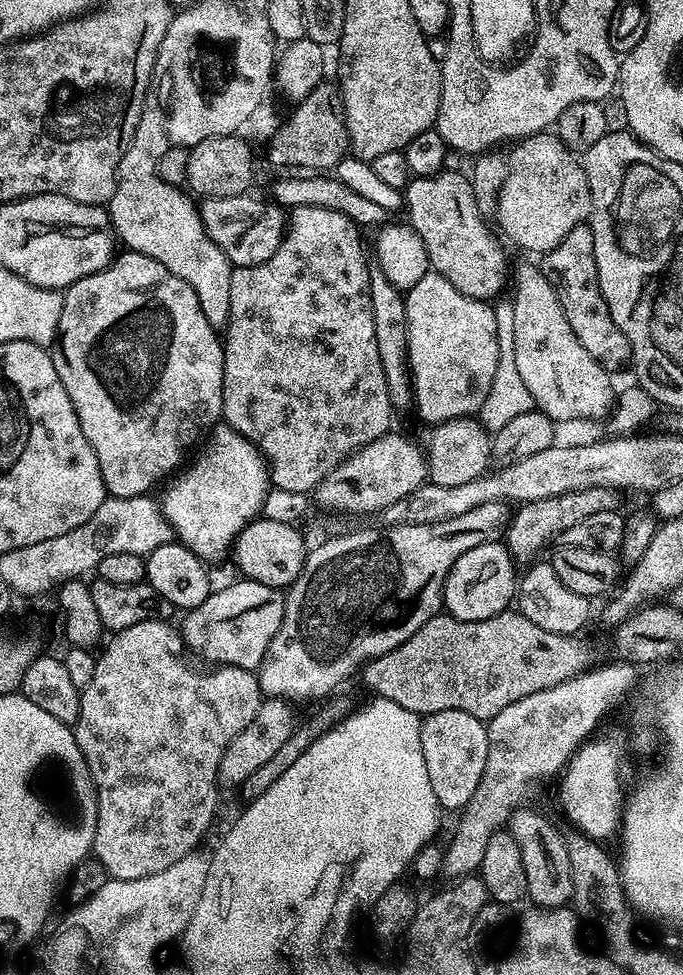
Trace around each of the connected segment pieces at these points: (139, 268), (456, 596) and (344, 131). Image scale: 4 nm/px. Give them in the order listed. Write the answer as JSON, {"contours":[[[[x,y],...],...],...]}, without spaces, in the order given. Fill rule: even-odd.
{"contours":[[[[131,250],[121,251],[107,268],[74,282],[69,288],[63,289],[62,295],[62,318],[58,318],[58,330],[51,349],[52,361],[54,370],[58,370],[58,378],[62,378],[62,386],[66,386],[66,394],[70,394],[70,402],[78,414],[78,426],[82,426],[82,434],[86,434],[86,442],[90,442],[94,458],[98,458],[98,466],[104,479],[104,491],[108,496],[118,498],[134,498],[151,493],[151,488],[163,476],[171,477],[185,463],[184,455],[188,448],[197,447],[196,439],[200,435],[203,437],[221,419],[224,410],[224,345],[221,337],[217,329],[212,328],[210,322],[206,322],[206,314],[202,314],[198,294],[194,294],[194,290],[190,290],[190,286],[186,286],[182,278],[170,274],[170,270],[162,266],[162,262],[154,262],[154,258]]],[[[503,543],[474,546],[474,550],[466,550],[458,562],[448,571],[444,583],[443,611],[447,615],[458,618],[462,622],[478,622],[482,618],[494,618],[494,614],[509,611],[516,600],[518,587],[518,568],[514,557]]],[[[321,84],[308,93],[305,99],[295,105],[292,116],[273,134],[266,154],[269,162],[284,170],[303,170],[306,172],[324,172],[335,169],[349,149],[348,127],[342,113],[343,100],[339,91],[332,85]]]]}

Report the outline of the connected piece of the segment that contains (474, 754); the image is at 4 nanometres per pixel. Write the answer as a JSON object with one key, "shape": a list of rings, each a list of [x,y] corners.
{"shape":[[[438,710],[423,717],[420,722],[422,758],[426,758],[426,774],[430,774],[430,786],[441,809],[462,810],[466,802],[478,790],[482,770],[486,770],[488,730],[485,721],[466,714],[466,710]]]}

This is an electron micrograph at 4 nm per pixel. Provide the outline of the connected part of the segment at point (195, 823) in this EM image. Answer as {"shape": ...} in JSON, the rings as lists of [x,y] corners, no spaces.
{"shape":[[[167,619],[147,620],[134,626],[126,626],[126,630],[115,633],[111,637],[108,649],[97,655],[94,666],[94,678],[90,678],[90,686],[80,693],[80,713],[74,725],[76,741],[84,755],[86,766],[92,775],[92,785],[96,787],[96,833],[92,839],[91,855],[99,861],[111,879],[138,879],[148,875],[156,875],[166,870],[184,855],[190,854],[208,832],[212,819],[216,816],[216,788],[218,789],[218,762],[222,762],[222,754],[226,754],[226,746],[246,730],[250,718],[258,714],[258,706],[262,699],[260,682],[255,671],[246,668],[226,668],[208,670],[212,672],[195,672],[187,668],[172,651],[181,647],[182,640],[174,629],[168,625]]]}

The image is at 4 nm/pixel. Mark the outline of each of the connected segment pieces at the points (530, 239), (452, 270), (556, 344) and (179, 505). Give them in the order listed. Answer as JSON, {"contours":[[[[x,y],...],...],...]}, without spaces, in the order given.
{"contours":[[[[551,131],[525,136],[513,148],[516,149],[507,157],[508,176],[497,196],[494,218],[500,223],[499,231],[504,231],[518,247],[543,254],[554,250],[554,246],[558,246],[574,226],[589,219],[592,210],[590,186],[586,182],[583,163]]],[[[444,170],[428,179],[413,179],[402,200],[406,212],[408,208],[407,223],[425,243],[431,271],[446,278],[454,290],[470,300],[492,302],[507,284],[509,287],[510,268],[508,272],[504,248],[496,241],[497,233],[488,229],[485,213],[476,205],[471,179],[465,173]]],[[[520,268],[514,272],[516,293],[510,297],[514,310],[514,363],[526,390],[530,390],[532,403],[546,413],[553,422],[560,420],[600,420],[613,411],[617,389],[612,389],[609,369],[597,360],[574,338],[570,322],[558,302],[554,286],[536,268]]],[[[213,427],[207,440],[208,445],[195,453],[196,461],[189,463],[165,490],[162,513],[175,539],[201,560],[211,562],[227,552],[229,555],[242,530],[263,513],[270,469],[260,449],[233,428]]]]}

